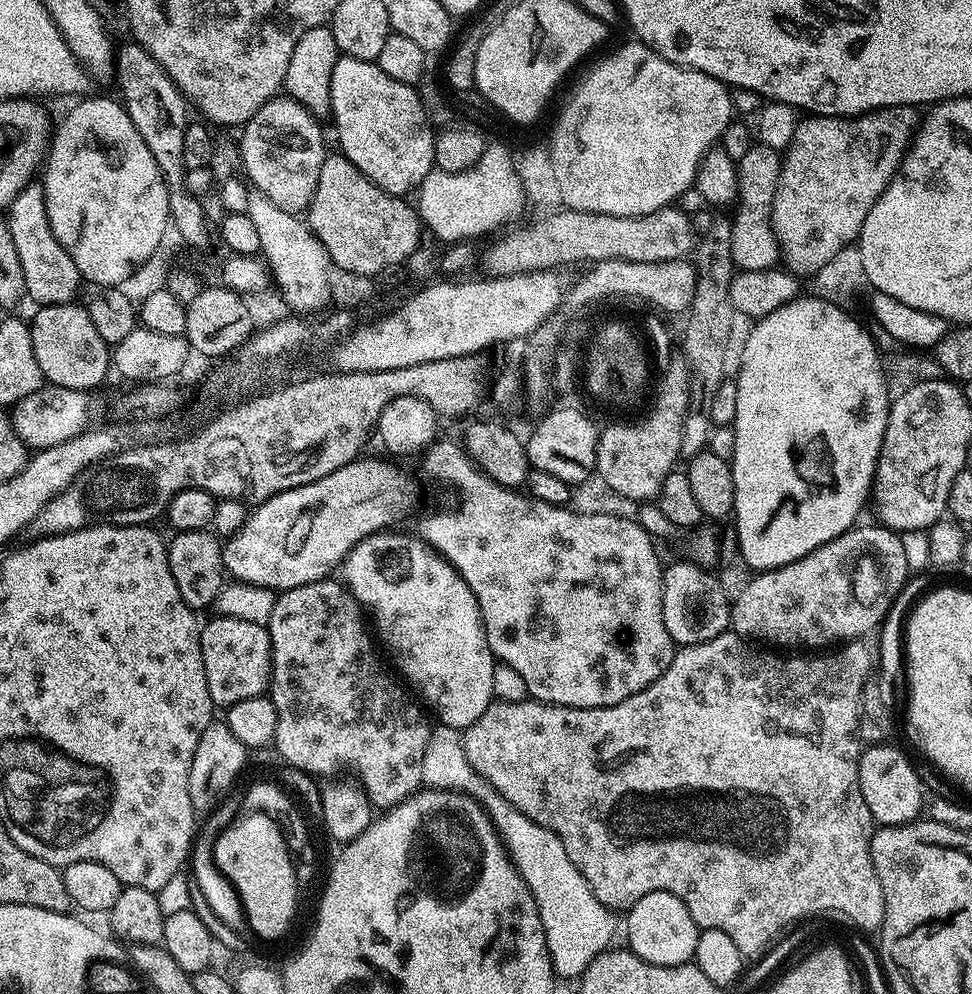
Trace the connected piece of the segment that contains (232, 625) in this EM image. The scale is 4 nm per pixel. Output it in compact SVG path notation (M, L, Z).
M213 615L213 620L203 621L200 628L200 653L202 666L206 670L206 686L210 690L213 705L226 710L234 702L246 702L246 698L265 695L269 691L272 678L272 643L268 629L263 624L242 622L242 618Z

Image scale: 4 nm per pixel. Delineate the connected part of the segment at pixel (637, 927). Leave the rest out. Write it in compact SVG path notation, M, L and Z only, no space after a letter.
M669 892L646 894L642 898L638 898L638 902L634 902L632 908L627 909L626 916L628 916L627 947L635 956L642 958L648 964L678 966L689 963L695 957L698 938L702 929L696 925L694 918L690 918L690 910L686 910L686 906L678 898L674 898L674 894Z

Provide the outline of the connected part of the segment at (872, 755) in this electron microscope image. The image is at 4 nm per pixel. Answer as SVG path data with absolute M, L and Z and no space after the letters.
M891 743L874 744L865 747L860 753L858 778L862 798L877 825L911 824L921 815L924 792L920 789L920 776L916 768Z

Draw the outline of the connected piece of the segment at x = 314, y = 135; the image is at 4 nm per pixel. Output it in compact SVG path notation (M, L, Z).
M287 94L267 100L244 127L239 147L243 171L250 184L262 190L275 206L300 214L307 209L318 186L318 174L326 155L321 121Z

